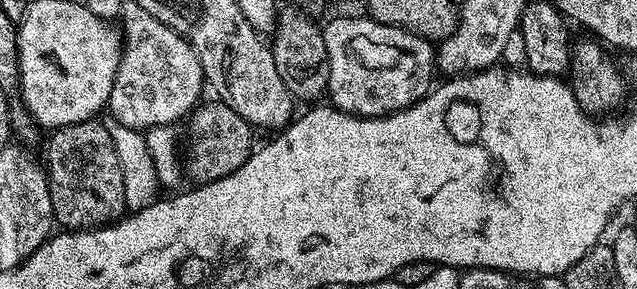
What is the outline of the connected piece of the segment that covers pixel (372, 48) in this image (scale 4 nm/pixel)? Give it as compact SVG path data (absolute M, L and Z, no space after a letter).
M361 16L361 18L336 18L329 26L325 25L322 31L325 38L326 56L328 57L326 94L331 105L335 106L337 110L345 110L347 114L354 114L358 118L380 118L383 114L393 114L395 110L404 110L408 106L413 106L421 98L428 97L428 91L433 89L434 81L432 82L432 77L437 77L438 67L436 65L436 50L433 43L429 42L427 38L420 38L417 34L411 34L397 26L387 26L381 22L375 22L373 18L367 16Z

